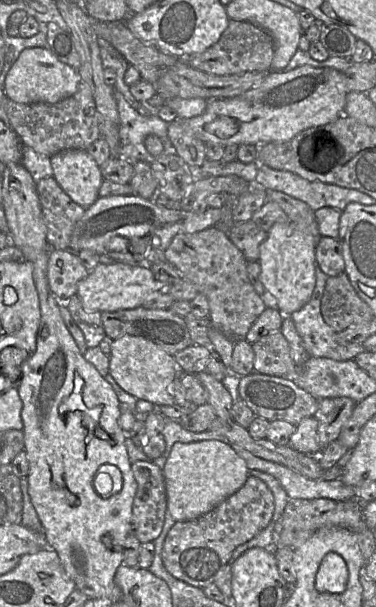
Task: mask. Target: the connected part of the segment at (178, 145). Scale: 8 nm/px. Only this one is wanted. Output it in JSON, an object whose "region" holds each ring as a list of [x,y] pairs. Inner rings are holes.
{"region":[[[176,119],[169,123],[168,138],[175,148],[176,155],[190,167],[200,167],[207,161],[205,143],[190,131],[187,121]]]}

